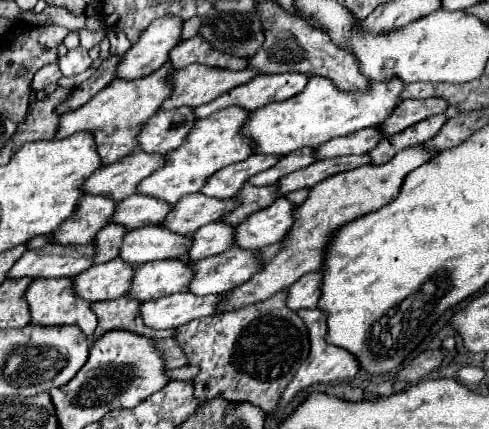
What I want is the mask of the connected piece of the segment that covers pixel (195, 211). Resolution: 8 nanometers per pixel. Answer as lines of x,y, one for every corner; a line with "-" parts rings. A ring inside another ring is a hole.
198,192
192,196
184,196
162,224
176,234
192,234
196,232
196,228
202,228
204,224
222,220
238,206
238,198
216,200

